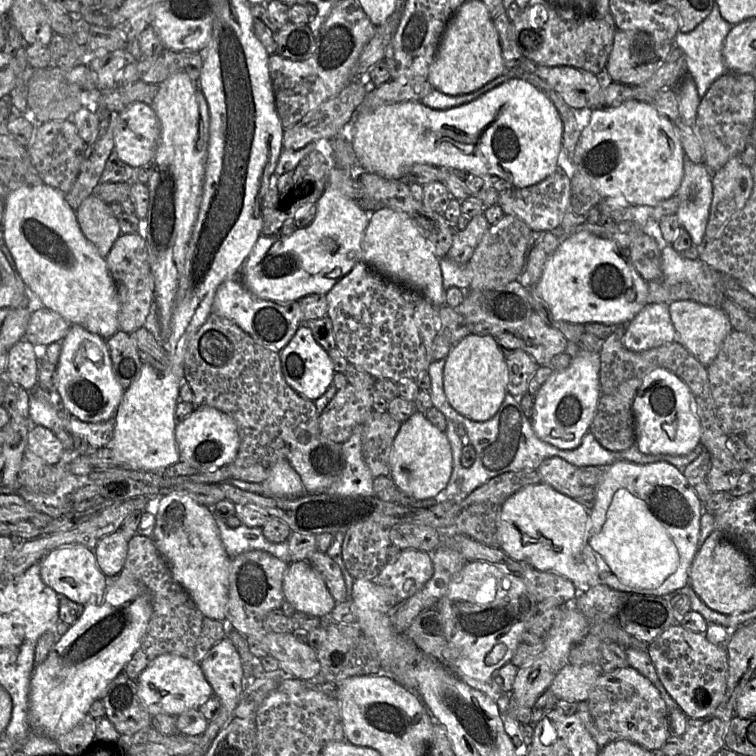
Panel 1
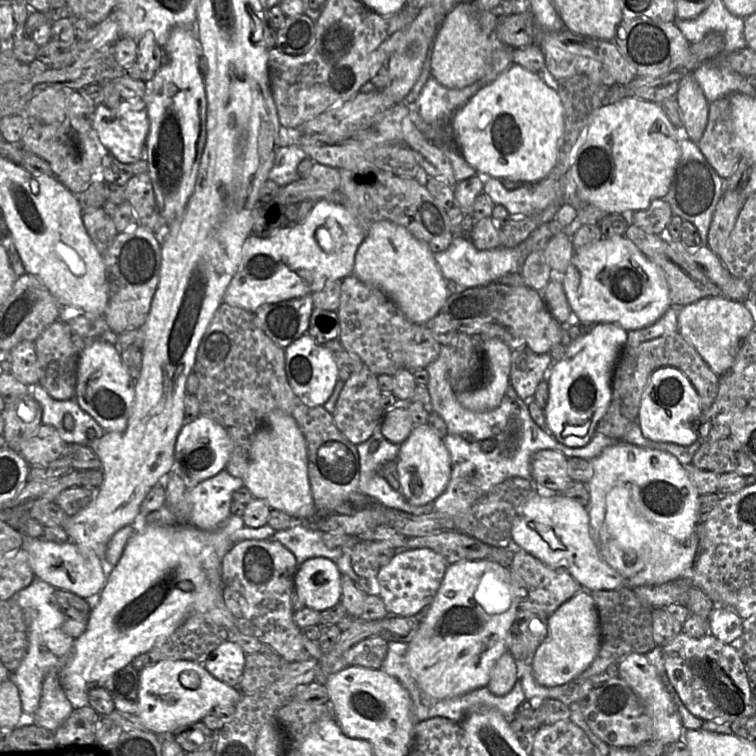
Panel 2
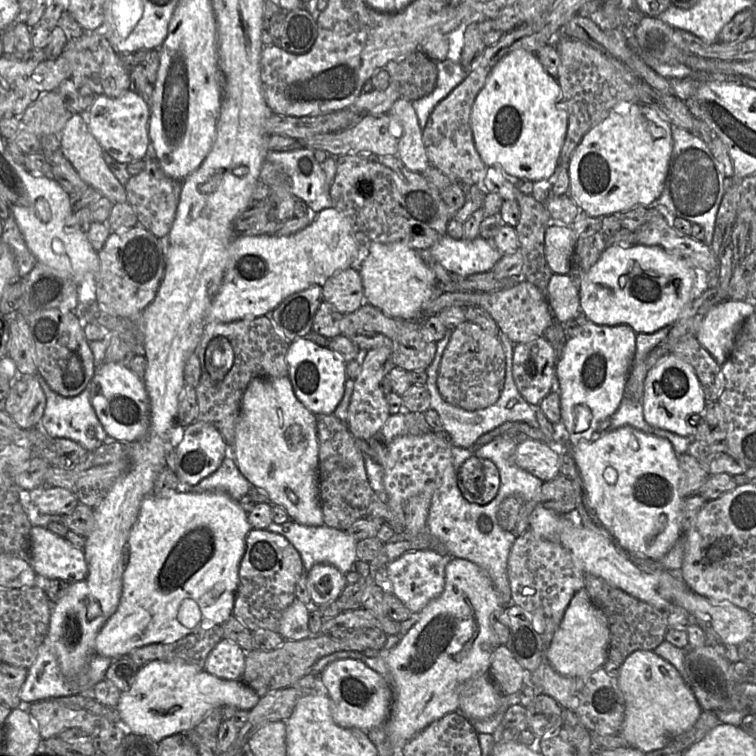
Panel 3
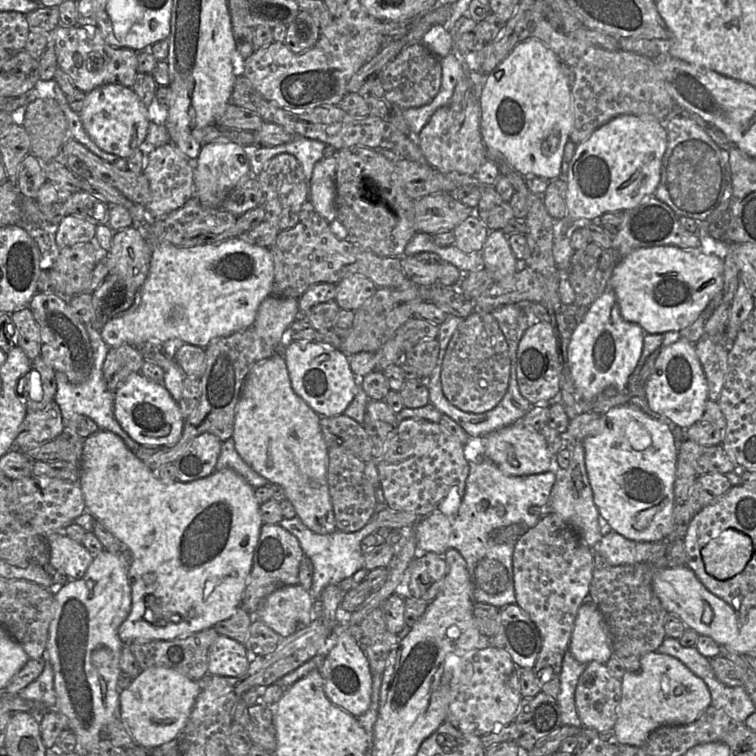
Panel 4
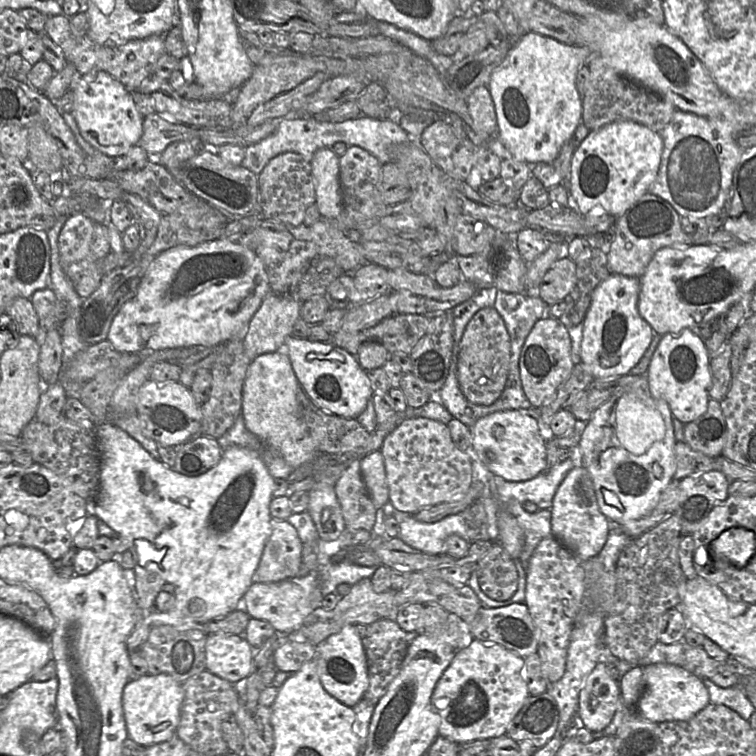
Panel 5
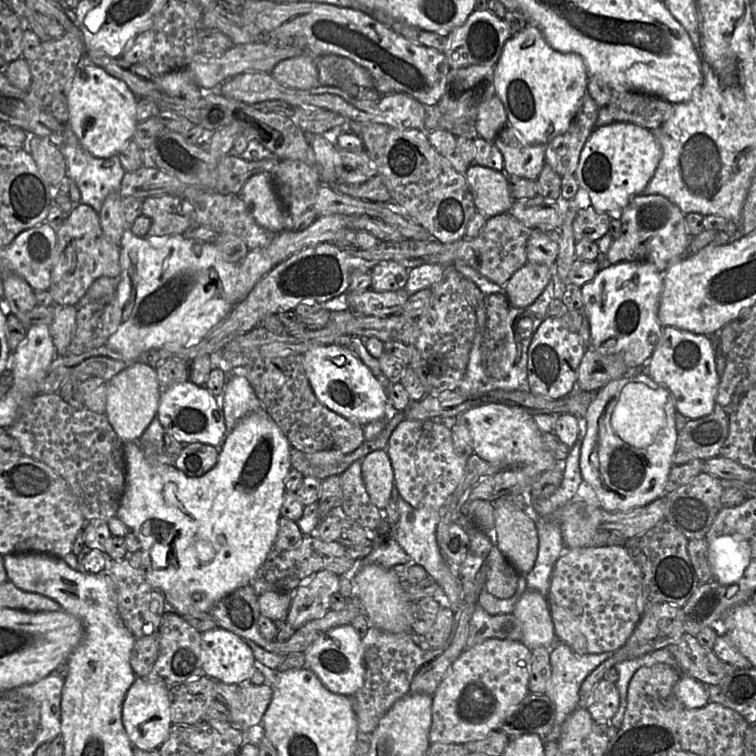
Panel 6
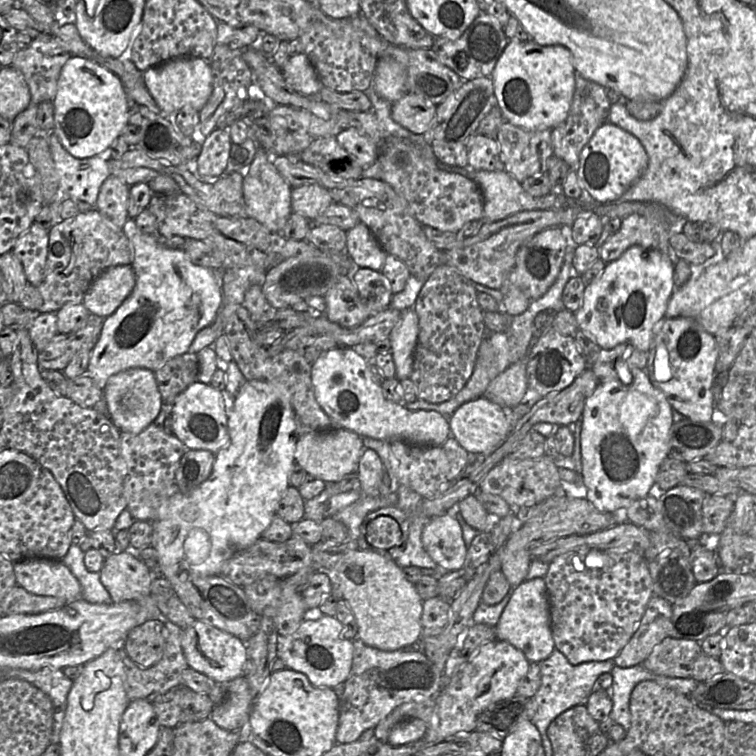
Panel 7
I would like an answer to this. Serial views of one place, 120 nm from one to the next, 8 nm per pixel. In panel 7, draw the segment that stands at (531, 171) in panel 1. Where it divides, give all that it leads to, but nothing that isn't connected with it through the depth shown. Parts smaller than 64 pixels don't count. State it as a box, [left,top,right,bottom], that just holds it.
[491,39,576,130]

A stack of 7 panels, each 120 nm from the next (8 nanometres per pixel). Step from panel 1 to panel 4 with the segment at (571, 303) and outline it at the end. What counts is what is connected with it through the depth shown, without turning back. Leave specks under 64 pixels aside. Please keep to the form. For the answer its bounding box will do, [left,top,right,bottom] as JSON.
[609,246,724,334]

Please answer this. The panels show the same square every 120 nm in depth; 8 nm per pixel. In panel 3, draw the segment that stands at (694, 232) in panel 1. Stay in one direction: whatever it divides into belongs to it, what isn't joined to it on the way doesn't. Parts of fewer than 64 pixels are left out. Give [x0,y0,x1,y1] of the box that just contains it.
[657,125,726,247]

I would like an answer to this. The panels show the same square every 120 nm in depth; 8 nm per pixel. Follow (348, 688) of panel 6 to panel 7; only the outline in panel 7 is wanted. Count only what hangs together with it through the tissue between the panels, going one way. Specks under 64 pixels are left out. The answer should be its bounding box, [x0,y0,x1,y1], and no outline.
[277,617,354,688]

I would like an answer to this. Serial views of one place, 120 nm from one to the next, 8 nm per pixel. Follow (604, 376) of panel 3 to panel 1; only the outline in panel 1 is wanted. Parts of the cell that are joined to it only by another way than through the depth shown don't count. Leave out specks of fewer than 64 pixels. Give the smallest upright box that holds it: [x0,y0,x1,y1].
[531,351,600,450]

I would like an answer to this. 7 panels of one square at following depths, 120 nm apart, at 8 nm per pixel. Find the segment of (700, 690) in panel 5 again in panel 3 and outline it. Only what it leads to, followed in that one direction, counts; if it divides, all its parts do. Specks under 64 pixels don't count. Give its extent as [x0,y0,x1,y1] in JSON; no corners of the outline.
[618,650,703,753]

